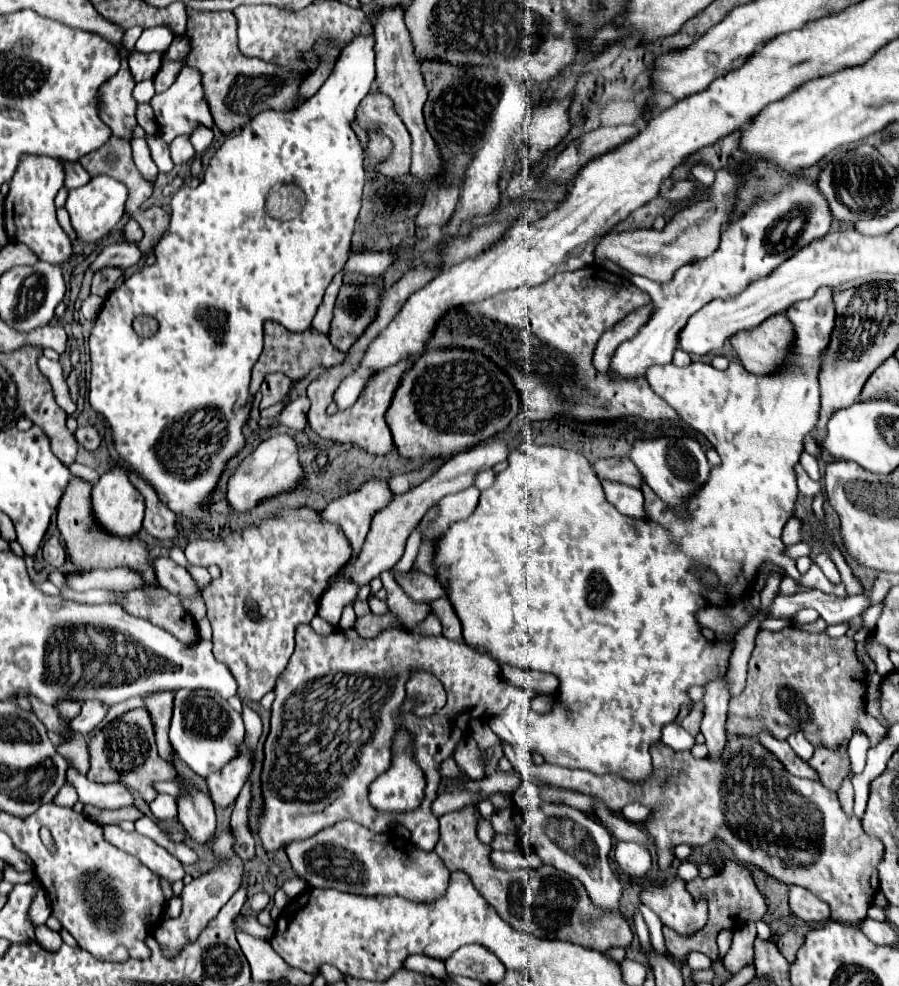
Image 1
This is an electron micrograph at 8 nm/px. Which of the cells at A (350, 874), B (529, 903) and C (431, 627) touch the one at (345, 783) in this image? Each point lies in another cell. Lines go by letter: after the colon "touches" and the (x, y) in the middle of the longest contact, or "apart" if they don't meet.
A: touches (337, 822)
B: touches (438, 833)
C: touches (425, 634)

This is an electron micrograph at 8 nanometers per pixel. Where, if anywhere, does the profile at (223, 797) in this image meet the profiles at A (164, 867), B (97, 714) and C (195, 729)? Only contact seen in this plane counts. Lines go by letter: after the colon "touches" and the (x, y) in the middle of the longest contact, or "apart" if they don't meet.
A: apart
B: apart
C: touches (227, 764)

